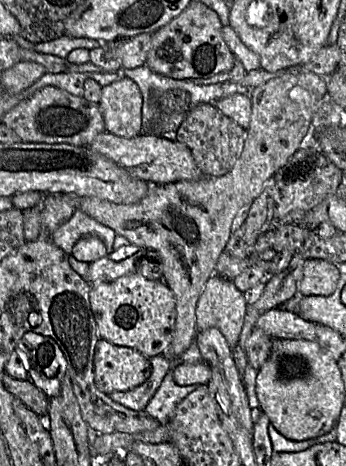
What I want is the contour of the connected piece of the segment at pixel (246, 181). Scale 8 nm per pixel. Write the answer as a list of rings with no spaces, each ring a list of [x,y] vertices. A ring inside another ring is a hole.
[[[313,72],[287,73],[256,86],[251,90],[251,119],[246,129],[242,153],[232,169],[221,176],[203,176],[196,180],[150,185],[148,193],[134,204],[116,204],[96,197],[74,197],[75,206],[99,223],[125,237],[130,244],[143,250],[156,251],[162,261],[162,280],[172,290],[176,300],[174,337],[167,350],[170,360],[179,359],[196,341],[196,308],[208,281],[216,273],[216,265],[232,234],[232,222],[242,207],[250,207],[270,177],[309,140],[311,119],[317,104],[328,94],[326,78]]]

